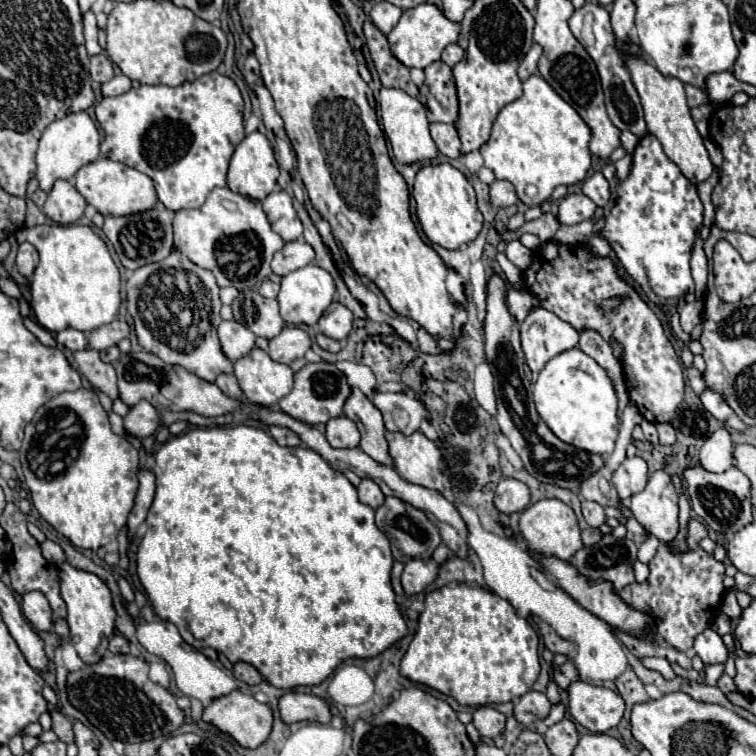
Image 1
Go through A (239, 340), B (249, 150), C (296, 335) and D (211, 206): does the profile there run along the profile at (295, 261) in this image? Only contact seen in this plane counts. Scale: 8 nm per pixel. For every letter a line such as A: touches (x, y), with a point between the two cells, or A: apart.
A: apart
B: apart
C: apart
D: touches (273, 257)

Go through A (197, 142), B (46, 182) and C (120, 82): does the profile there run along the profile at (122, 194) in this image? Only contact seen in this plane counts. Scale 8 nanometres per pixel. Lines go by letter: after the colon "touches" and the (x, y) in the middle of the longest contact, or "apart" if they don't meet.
A: touches (137, 170)
B: touches (83, 166)
C: apart

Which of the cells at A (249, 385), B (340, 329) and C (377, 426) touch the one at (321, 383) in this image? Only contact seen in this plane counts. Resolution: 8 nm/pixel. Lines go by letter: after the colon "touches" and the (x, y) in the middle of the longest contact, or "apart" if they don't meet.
A: touches (288, 392)
B: apart
C: touches (346, 402)

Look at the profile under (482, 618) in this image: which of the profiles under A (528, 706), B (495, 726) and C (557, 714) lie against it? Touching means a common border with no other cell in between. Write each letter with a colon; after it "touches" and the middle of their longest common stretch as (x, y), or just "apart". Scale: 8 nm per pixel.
A: touches (521, 695)
B: touches (481, 705)
C: apart

